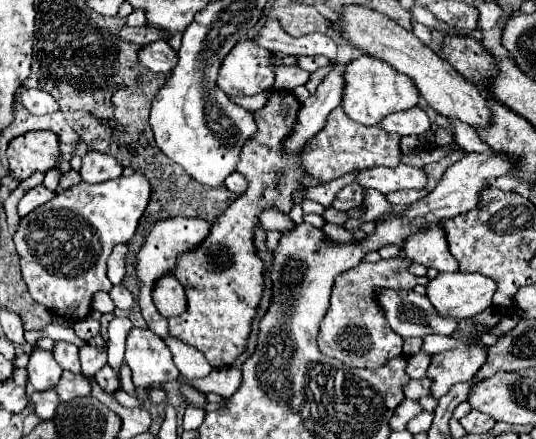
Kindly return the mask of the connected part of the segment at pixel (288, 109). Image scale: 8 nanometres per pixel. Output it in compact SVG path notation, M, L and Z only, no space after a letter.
M271 90L267 104L251 112L257 122L257 132L251 142L245 142L237 170L247 178L247 190L217 218L209 236L191 250L177 258L175 278L185 286L187 312L169 318L171 336L195 346L207 358L213 368L229 366L247 346L251 332L251 320L263 294L263 262L253 246L253 228L259 226L257 214L265 208L277 206L281 212L289 212L293 202L291 194L299 188L299 178L305 176L299 154L295 158L283 158L283 140L291 134L297 120L301 102L289 90Z

